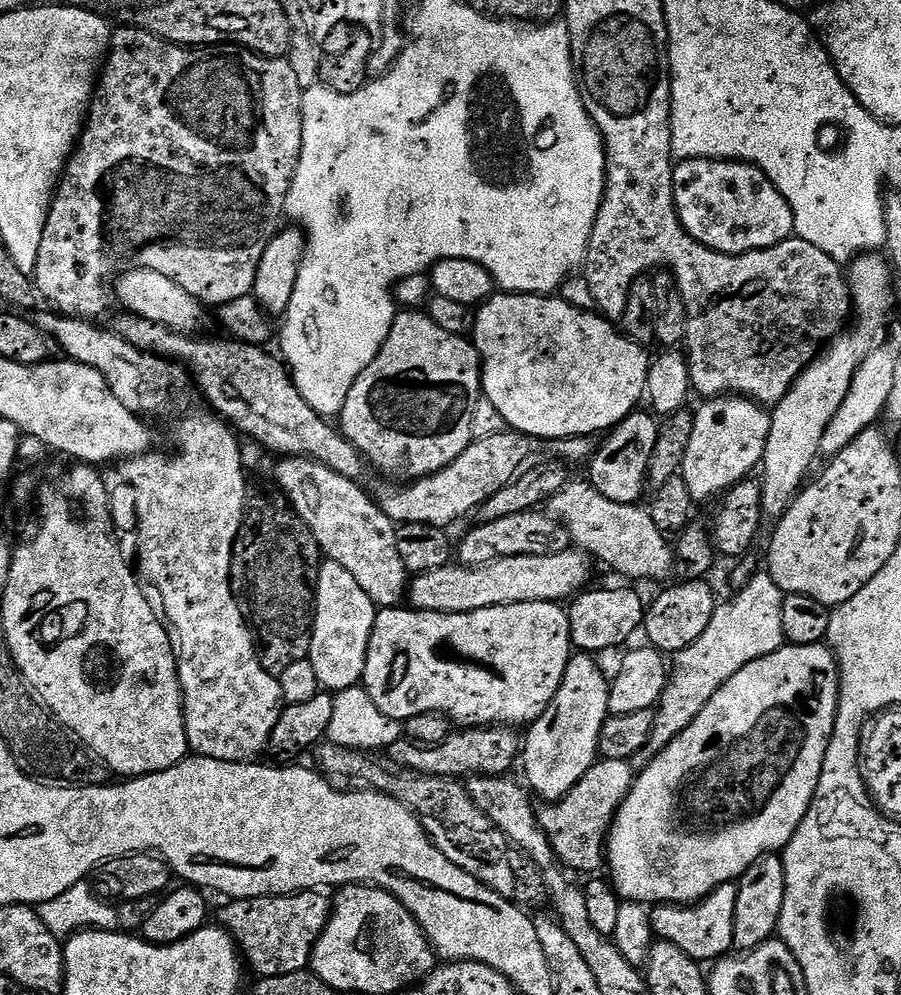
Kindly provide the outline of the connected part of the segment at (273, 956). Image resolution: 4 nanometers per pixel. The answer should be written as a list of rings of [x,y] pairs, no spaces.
[[[305,890],[302,892],[292,892],[289,896],[263,896],[262,898],[250,898],[249,900],[233,900],[229,899],[228,904],[220,912],[220,920],[218,920],[219,927],[223,928],[224,931],[228,932],[232,936],[233,943],[236,944],[236,947],[242,957],[243,963],[248,964],[253,968],[257,973],[257,977],[263,978],[266,976],[278,976],[280,974],[294,974],[295,972],[305,971],[309,967],[311,958],[312,958],[312,947],[316,944],[318,938],[326,922],[328,921],[328,914],[330,911],[330,900],[329,897],[324,897],[325,893],[320,890]]]

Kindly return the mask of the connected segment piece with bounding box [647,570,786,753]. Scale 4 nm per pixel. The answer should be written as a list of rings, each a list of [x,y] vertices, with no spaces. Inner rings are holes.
[[[767,571],[753,575],[748,583],[739,589],[733,600],[717,603],[714,618],[710,618],[710,626],[698,638],[698,642],[690,642],[686,650],[675,653],[670,660],[668,684],[660,695],[660,703],[654,711],[652,737],[647,747],[653,753],[663,750],[674,738],[680,736],[694,718],[702,712],[702,706],[710,702],[710,698],[734,676],[742,666],[762,658],[766,654],[774,654],[785,647],[782,630],[782,602],[785,593],[781,592],[774,578]]]

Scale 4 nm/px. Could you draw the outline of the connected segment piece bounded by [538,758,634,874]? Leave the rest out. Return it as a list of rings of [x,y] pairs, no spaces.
[[[597,759],[590,770],[586,770],[586,774],[576,785],[568,791],[560,800],[545,803],[538,812],[538,819],[542,830],[548,836],[548,840],[552,843],[552,849],[556,851],[557,861],[569,873],[572,872],[592,872],[588,874],[596,874],[596,872],[605,867],[606,864],[606,845],[608,843],[608,829],[612,827],[612,820],[616,817],[616,811],[620,808],[620,803],[628,797],[628,792],[632,788],[634,779],[633,765],[626,760],[605,760]]]

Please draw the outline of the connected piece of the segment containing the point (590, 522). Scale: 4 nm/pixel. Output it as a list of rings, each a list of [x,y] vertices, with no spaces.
[[[573,479],[571,482],[565,484],[564,489],[556,493],[551,500],[547,501],[546,508],[549,513],[568,531],[571,543],[575,545],[577,549],[583,550],[588,553],[589,557],[601,560],[608,568],[613,568],[620,576],[625,576],[625,581],[636,582],[632,580],[664,580],[669,575],[670,577],[674,572],[674,548],[670,543],[669,537],[665,533],[658,530],[658,526],[654,526],[654,518],[651,511],[647,507],[640,508],[639,503],[635,504],[623,504],[622,502],[610,502],[610,498],[602,498],[602,494],[598,494],[598,490],[593,488],[591,483],[585,482],[583,479]]]

